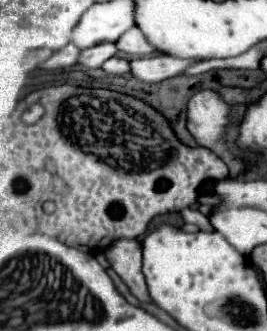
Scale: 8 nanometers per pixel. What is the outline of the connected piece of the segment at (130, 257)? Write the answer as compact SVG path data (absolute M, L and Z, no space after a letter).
M118 239L108 249L104 249L104 257L108 259L110 267L116 271L116 275L128 285L132 295L136 295L140 301L150 301L148 289L144 283L144 275L140 271L142 267L142 249L136 239Z

